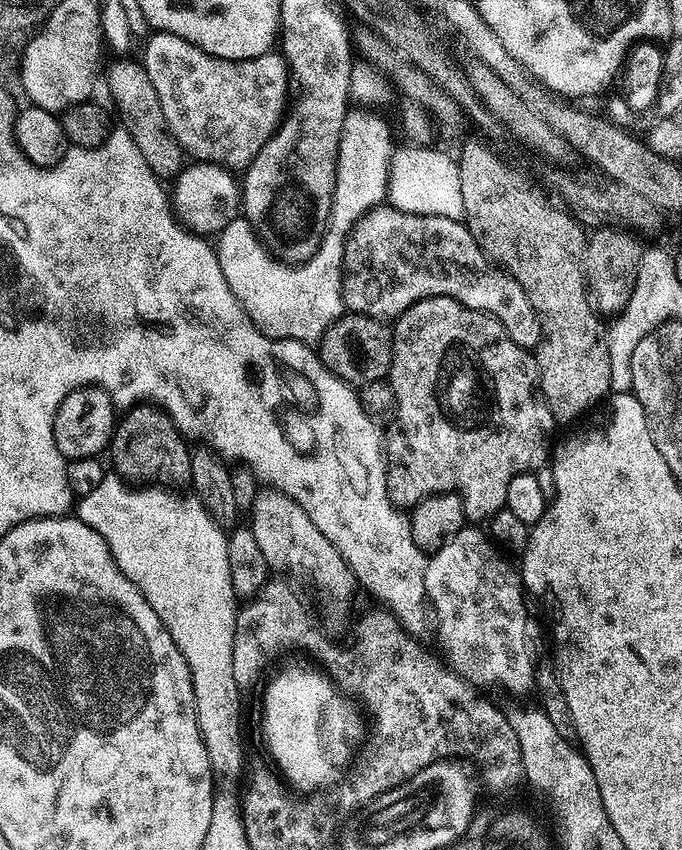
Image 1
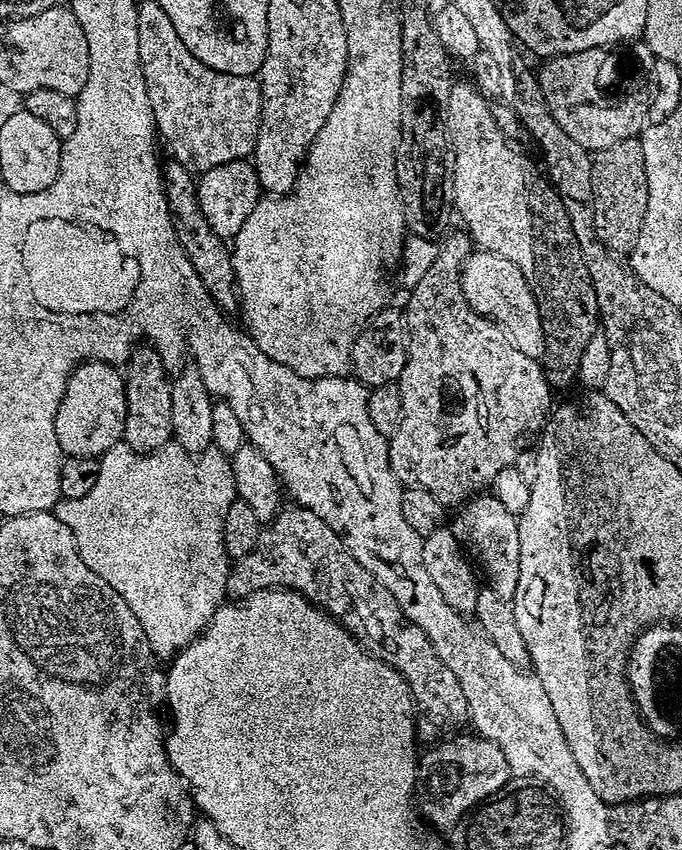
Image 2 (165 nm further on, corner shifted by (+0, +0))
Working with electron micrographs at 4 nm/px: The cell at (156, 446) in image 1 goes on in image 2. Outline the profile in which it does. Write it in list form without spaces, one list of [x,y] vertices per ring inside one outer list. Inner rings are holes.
[[[137,346],[123,365],[125,379],[126,426],[123,443],[130,445],[136,452],[153,452],[173,439],[170,422],[170,390],[172,382],[170,371],[164,365],[165,357],[151,346]]]

